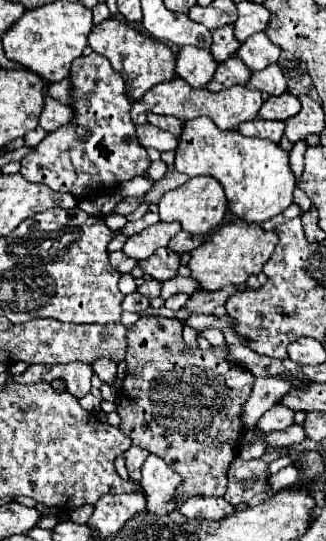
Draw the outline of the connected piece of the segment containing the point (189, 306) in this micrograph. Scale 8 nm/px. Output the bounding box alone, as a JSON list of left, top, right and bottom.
[176,285,250,321]

